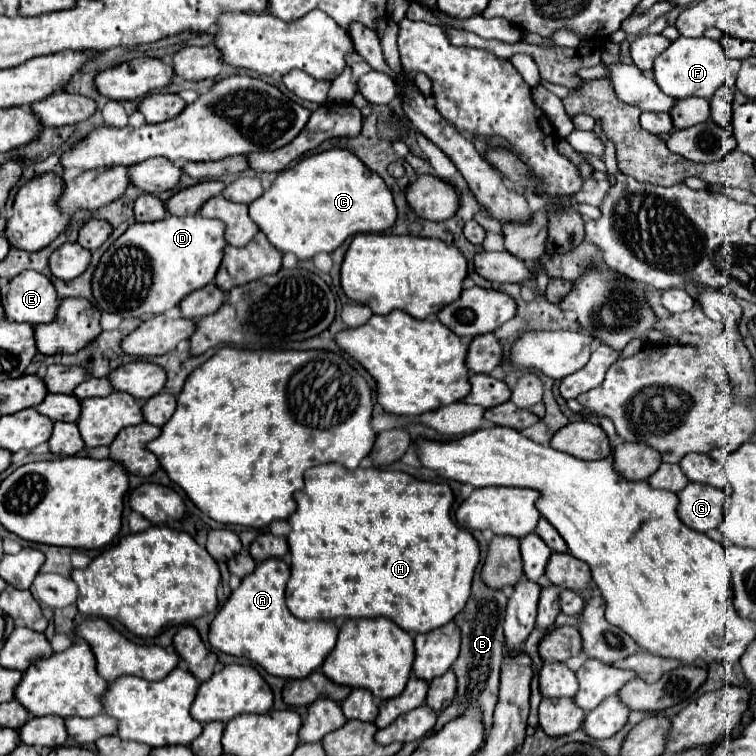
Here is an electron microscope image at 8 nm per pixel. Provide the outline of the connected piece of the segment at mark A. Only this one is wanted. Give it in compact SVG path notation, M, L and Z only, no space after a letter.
M266 559L258 563L254 573L242 579L240 587L232 591L230 599L218 611L210 623L208 643L212 649L242 657L248 651L248 659L260 665L266 673L288 679L304 679L318 669L326 655L334 649L338 639L338 627L334 621L300 621L296 619L284 599L290 567L282 559Z

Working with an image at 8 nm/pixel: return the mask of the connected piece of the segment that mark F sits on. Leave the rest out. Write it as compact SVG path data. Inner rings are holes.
M678 37L654 61L654 79L658 81L658 87L674 99L682 99L682 97L712 99L712 95L726 81L728 75L730 71L726 67L724 49L720 47L718 41L708 37L696 37L696 39Z

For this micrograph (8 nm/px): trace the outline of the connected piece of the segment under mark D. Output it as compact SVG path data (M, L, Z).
M166 215L154 223L134 223L120 235L102 255L98 267L92 275L92 295L94 305L100 311L120 313L122 317L138 317L148 319L152 315L164 313L176 307L188 293L206 287L214 281L214 275L224 257L224 225L218 219L206 219L200 215L190 217L174 217Z

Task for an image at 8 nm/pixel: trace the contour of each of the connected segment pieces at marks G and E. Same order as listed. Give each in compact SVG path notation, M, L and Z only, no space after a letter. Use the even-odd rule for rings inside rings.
M688 483L678 493L678 499L680 499L678 517L690 529L706 533L708 529L714 529L720 525L722 505L726 501L726 495L722 489L700 485L700 483Z
M24 271L4 287L4 317L16 323L50 323L60 303L54 285L42 273Z

